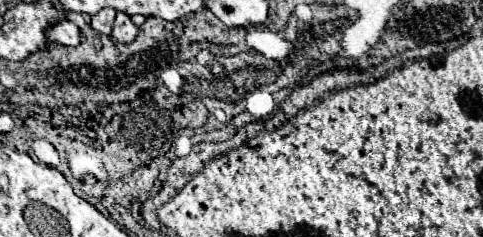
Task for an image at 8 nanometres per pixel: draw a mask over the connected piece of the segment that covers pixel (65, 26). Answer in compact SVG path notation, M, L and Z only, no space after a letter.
M62 20L48 30L48 38L50 42L58 42L64 46L78 46L82 42L82 32L74 22Z

